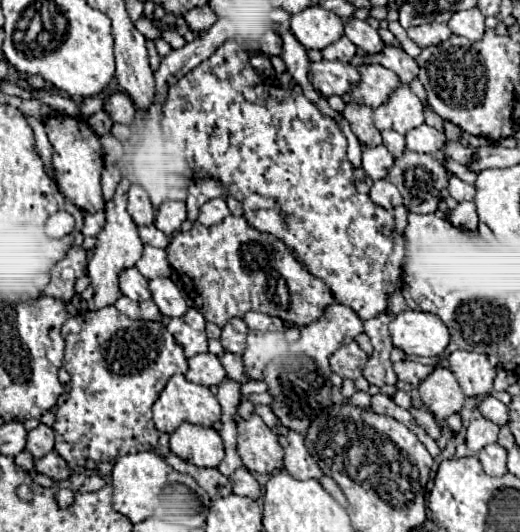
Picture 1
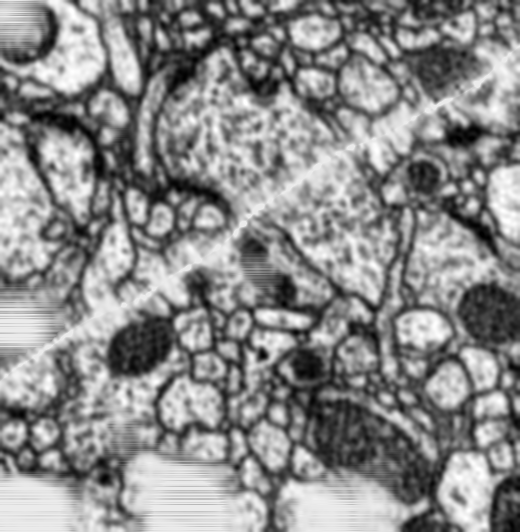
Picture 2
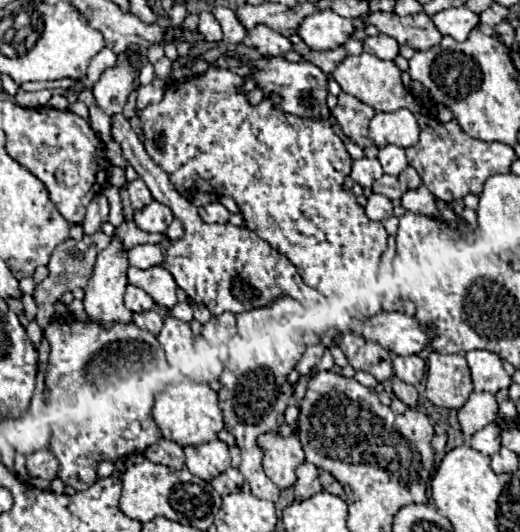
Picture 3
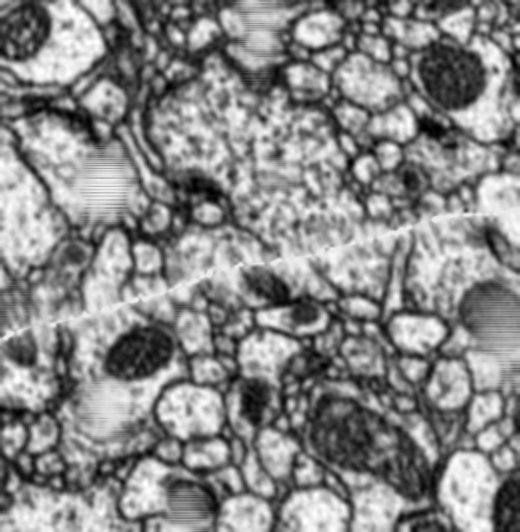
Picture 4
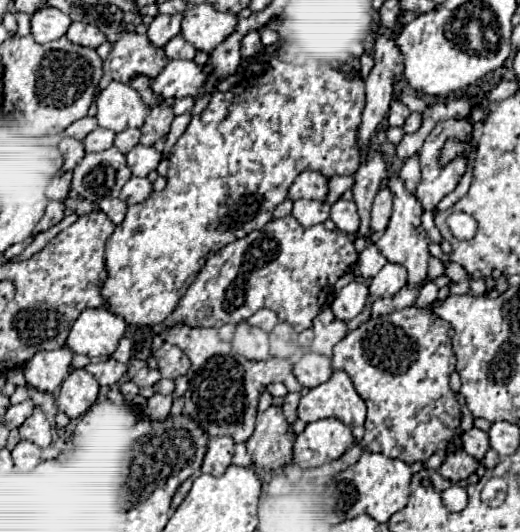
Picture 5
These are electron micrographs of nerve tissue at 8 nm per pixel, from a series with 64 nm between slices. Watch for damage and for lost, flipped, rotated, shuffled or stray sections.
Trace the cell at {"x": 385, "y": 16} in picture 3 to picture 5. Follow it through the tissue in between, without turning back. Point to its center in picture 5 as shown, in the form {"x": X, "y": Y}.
{"x": 80, "y": 34}

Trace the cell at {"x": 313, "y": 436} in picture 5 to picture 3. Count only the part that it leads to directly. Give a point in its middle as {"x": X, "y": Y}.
{"x": 207, "y": 462}

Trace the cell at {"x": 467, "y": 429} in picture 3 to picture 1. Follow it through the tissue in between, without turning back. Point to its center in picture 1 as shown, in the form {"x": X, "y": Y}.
{"x": 493, "y": 409}

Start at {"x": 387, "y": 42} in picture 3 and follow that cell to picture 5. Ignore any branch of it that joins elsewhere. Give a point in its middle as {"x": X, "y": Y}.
{"x": 158, "y": 33}

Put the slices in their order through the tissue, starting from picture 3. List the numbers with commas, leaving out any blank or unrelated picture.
3, 4, 2, 1, 5

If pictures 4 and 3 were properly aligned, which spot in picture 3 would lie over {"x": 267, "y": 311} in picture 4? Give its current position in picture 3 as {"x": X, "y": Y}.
{"x": 251, "y": 319}

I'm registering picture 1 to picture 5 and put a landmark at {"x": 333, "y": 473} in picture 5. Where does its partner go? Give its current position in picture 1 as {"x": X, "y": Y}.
{"x": 186, "y": 473}

